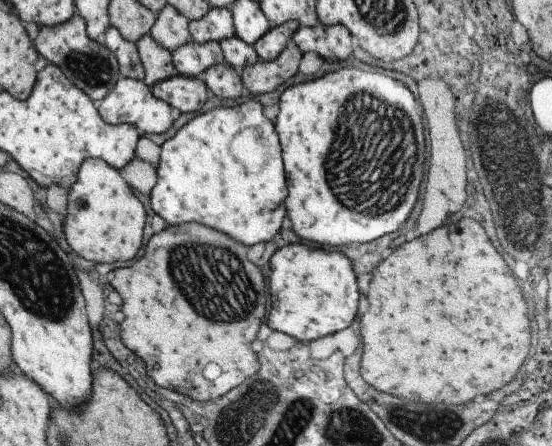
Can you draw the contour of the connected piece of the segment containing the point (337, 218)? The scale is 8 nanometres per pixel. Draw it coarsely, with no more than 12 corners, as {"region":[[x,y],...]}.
{"region":[[338,65],[285,87],[293,231],[398,231],[424,177],[422,111]]}

